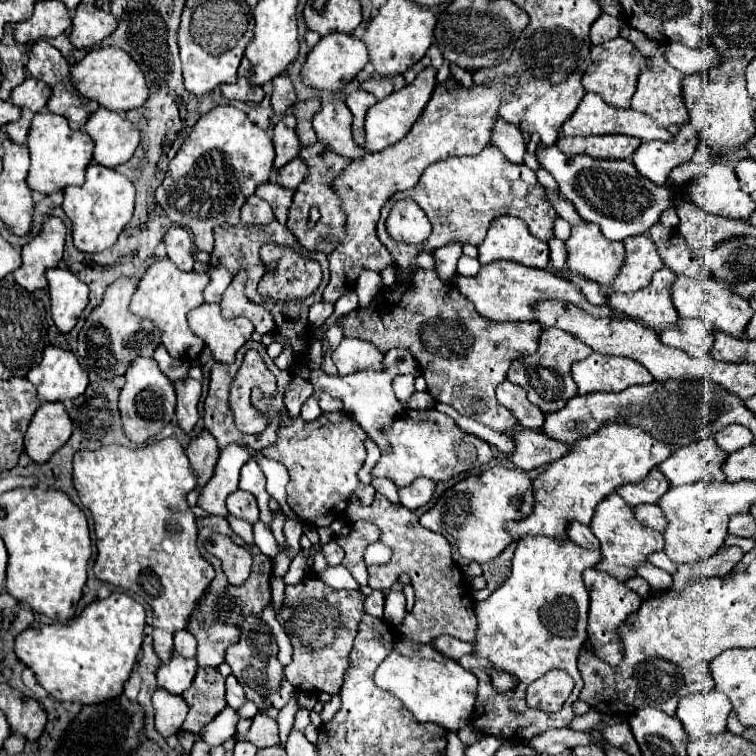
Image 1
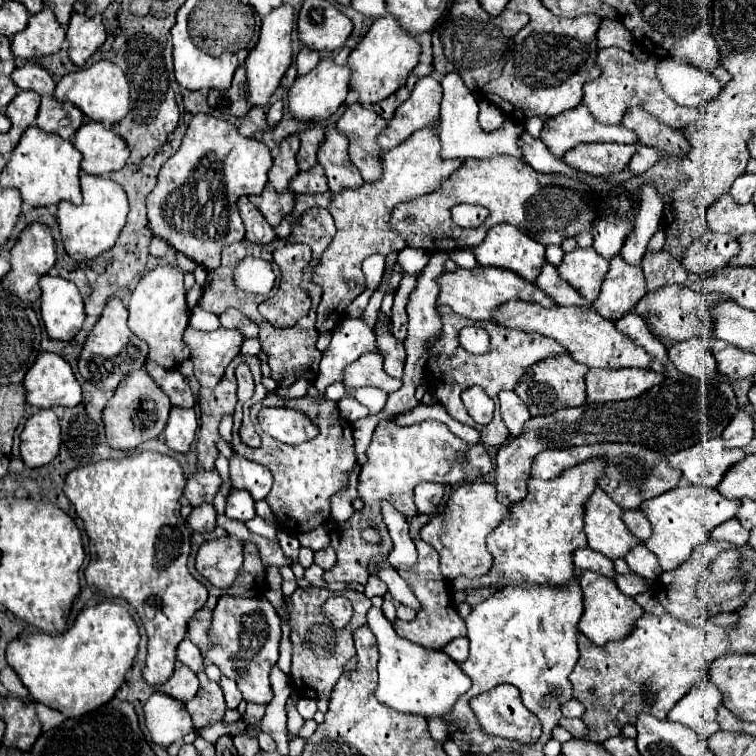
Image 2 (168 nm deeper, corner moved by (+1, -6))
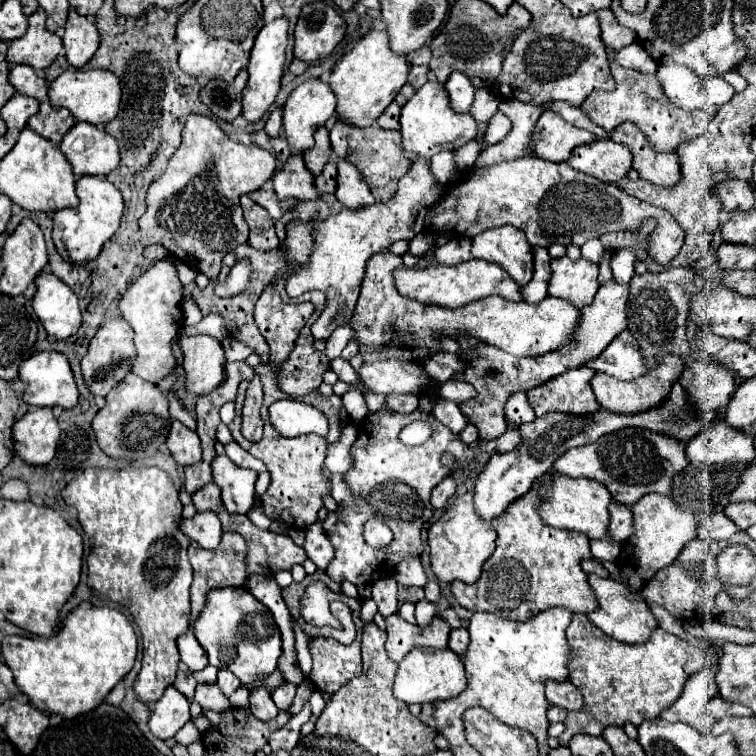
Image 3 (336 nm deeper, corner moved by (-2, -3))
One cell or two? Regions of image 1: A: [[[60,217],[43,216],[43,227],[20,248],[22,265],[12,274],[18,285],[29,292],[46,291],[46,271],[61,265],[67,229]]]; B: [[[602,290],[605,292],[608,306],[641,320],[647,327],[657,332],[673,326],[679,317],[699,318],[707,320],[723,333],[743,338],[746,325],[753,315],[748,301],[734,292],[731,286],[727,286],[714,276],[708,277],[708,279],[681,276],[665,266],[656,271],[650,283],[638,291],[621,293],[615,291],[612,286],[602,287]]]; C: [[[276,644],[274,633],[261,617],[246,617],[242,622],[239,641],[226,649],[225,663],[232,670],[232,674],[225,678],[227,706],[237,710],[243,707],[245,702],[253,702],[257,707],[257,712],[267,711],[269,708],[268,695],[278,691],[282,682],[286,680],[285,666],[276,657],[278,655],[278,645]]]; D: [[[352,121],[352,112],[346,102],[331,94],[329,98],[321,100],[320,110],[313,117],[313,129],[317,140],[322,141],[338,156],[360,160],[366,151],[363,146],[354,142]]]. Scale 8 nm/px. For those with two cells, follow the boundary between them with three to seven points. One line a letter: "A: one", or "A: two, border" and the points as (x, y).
A: one
B: two, border (676, 274), (668, 289), (671, 302), (679, 316)
C: two, border (233, 674), (243, 688), (247, 701)
D: one

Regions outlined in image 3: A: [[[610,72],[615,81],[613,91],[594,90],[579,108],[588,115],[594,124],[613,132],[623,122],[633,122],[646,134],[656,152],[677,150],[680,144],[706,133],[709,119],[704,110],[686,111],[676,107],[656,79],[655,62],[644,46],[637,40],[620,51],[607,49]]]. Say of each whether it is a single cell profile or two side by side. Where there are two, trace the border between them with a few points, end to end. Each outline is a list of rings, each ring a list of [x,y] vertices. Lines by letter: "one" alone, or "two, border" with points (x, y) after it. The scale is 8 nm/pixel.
A: two, border (617, 51), (616, 61), (621, 65), (654, 74)

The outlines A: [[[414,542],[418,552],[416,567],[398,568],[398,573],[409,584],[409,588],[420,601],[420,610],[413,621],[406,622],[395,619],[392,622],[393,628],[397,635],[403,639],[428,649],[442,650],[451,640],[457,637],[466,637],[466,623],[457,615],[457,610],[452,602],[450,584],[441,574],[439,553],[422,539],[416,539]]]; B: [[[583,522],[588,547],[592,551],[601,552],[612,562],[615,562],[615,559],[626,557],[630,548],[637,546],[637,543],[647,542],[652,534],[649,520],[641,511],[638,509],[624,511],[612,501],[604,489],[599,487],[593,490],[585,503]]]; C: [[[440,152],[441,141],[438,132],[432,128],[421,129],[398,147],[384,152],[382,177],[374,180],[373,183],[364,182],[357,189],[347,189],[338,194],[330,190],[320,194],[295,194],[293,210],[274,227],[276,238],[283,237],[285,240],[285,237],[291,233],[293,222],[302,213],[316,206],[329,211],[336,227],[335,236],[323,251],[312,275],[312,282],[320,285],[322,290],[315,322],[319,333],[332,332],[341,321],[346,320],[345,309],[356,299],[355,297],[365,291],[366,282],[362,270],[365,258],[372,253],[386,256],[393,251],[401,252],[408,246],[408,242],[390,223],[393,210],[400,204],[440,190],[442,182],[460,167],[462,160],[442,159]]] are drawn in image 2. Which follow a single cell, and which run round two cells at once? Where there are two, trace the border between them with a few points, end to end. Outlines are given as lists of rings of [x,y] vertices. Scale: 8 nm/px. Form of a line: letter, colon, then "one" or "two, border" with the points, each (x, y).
A: one
B: two, border (624, 511), (620, 518), (626, 528), (641, 542)
C: one

